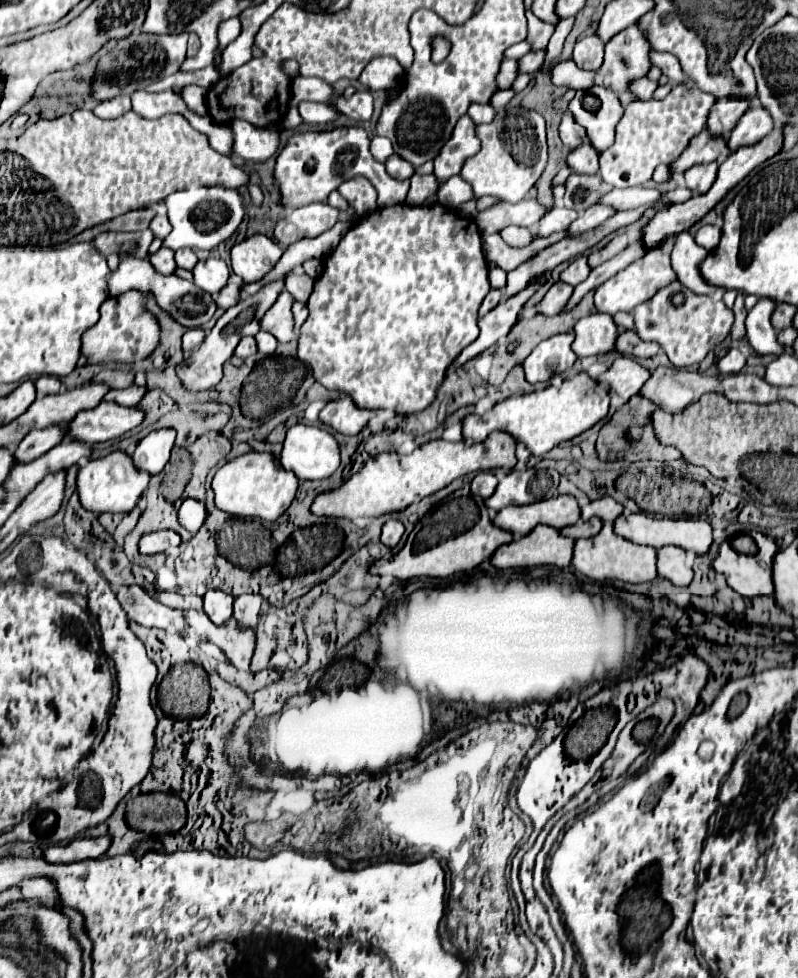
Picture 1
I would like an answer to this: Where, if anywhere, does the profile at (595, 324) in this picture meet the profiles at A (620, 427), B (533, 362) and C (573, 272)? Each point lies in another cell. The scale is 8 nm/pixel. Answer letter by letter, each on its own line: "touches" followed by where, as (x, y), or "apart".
A: apart
B: touches (572, 344)
C: apart

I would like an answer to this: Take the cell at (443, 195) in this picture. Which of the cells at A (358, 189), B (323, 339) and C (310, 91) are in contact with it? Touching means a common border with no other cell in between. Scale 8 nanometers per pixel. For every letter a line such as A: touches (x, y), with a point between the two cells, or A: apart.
A: apart
B: touches (445, 206)
C: apart

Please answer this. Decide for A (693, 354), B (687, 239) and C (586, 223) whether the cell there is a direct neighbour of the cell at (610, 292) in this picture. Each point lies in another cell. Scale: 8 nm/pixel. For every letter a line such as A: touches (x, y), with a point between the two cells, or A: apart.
A: touches (654, 294)
B: touches (672, 266)
C: apart

